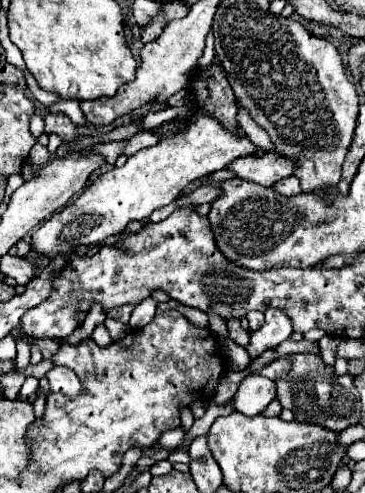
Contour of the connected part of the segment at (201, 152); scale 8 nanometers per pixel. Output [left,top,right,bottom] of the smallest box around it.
[33,110,257,256]

